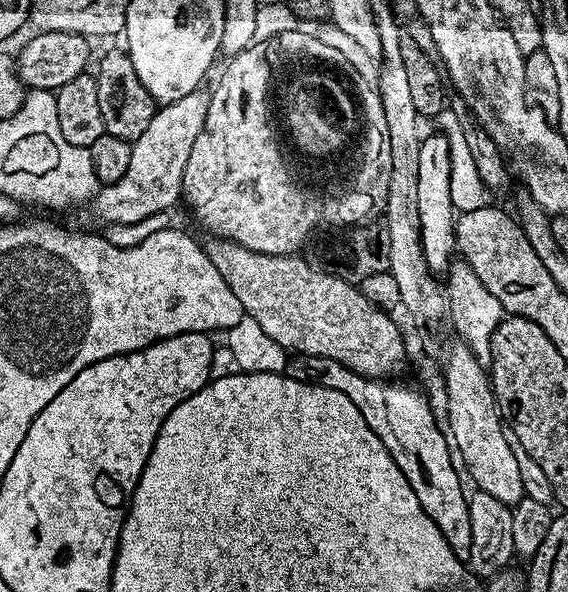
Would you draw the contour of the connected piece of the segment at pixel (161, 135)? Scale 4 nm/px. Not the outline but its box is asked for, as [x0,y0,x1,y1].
[89,88,211,227]

